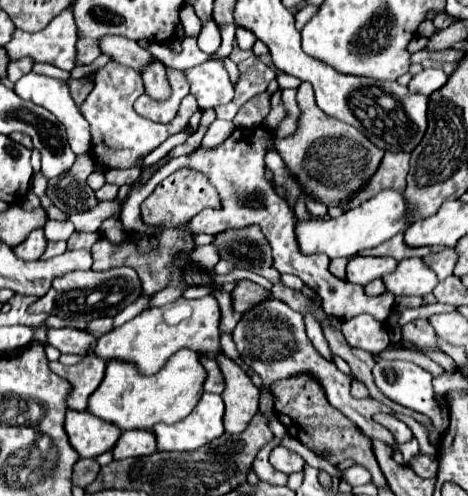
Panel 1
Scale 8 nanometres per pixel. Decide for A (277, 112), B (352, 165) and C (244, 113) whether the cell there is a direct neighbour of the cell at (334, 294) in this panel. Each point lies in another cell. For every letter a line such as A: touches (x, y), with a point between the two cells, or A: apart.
A: touches (281, 118)
B: touches (297, 121)
C: touches (248, 128)

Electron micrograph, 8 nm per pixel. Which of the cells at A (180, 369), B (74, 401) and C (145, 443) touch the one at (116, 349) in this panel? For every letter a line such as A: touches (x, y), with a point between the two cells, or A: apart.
A: touches (158, 369)
B: touches (100, 357)
C: apart

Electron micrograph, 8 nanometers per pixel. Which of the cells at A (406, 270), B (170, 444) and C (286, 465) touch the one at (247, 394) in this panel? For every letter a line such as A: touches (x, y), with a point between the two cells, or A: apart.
A: apart
B: touches (223, 413)
C: apart

